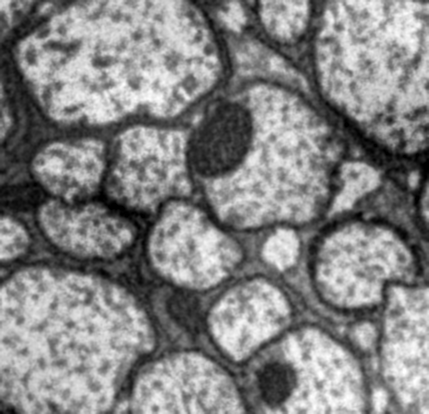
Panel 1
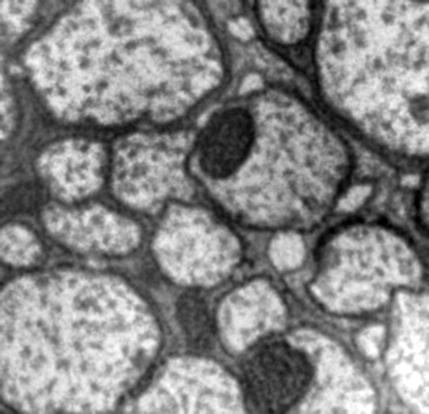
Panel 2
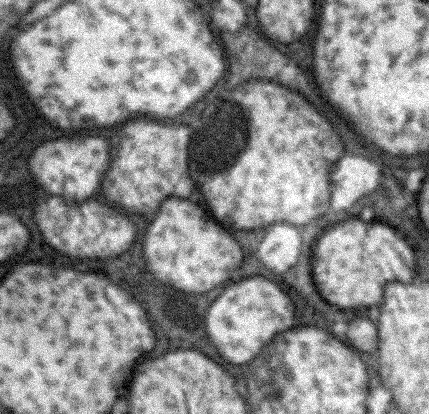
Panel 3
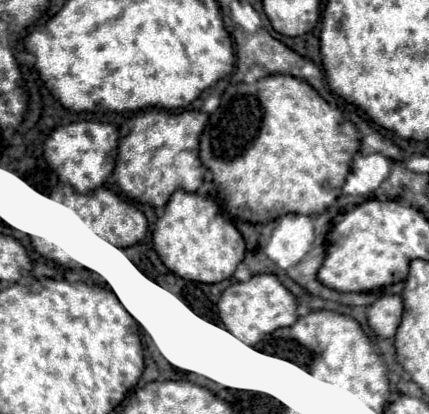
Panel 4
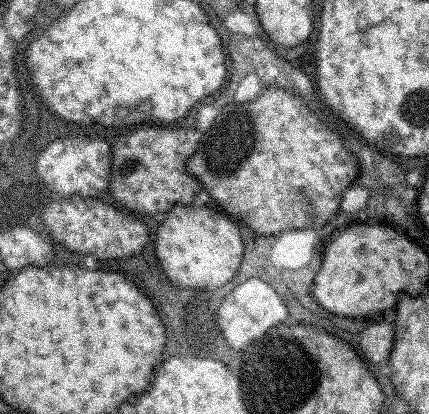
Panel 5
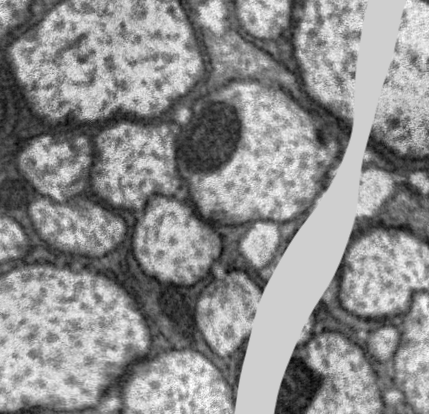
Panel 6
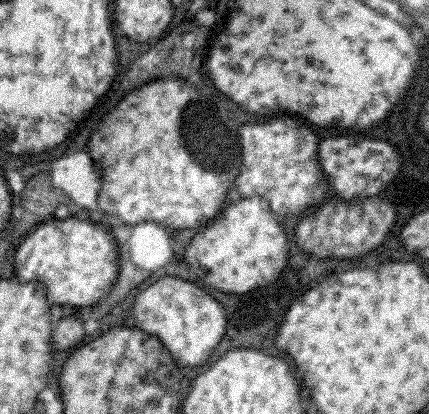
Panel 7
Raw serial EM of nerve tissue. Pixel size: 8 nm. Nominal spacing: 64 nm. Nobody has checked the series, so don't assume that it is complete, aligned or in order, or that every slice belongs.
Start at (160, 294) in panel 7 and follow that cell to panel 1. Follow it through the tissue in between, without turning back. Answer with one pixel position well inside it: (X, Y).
(250, 314)

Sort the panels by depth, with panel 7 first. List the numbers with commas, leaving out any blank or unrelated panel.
7, 3, 1, 6, 4, 2, 5

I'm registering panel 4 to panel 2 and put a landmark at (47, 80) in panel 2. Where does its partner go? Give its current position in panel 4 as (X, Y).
(56, 66)

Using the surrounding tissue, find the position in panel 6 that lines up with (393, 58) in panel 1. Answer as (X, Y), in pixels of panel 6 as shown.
(408, 62)

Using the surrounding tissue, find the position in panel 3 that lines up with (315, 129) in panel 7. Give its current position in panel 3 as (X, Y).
(113, 129)

